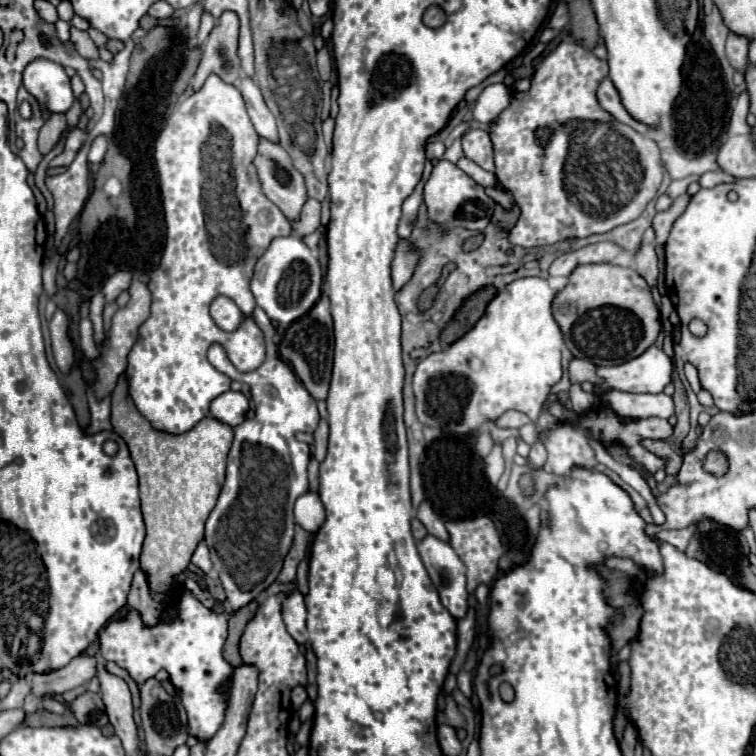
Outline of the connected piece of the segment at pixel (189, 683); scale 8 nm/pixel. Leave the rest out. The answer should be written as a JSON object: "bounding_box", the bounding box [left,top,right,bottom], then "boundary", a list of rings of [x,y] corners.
{"bounding_box":[99,589,233,741],"boundary":[[[185,589],[175,605],[175,617],[171,617],[171,621],[159,621],[149,627],[143,623],[137,609],[129,609],[125,617],[109,621],[99,635],[99,655],[123,667],[137,685],[165,669],[171,683],[181,693],[191,735],[199,741],[209,741],[225,721],[225,709],[231,695],[233,667],[223,657],[225,639],[227,617],[207,609],[195,595],[191,595],[191,591]]]}

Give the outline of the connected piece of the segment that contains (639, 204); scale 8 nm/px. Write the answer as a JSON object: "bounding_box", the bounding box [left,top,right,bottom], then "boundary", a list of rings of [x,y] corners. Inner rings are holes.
{"bounding_box":[489,37,663,247],"boundary":[[[571,37],[561,41],[557,49],[541,61],[529,91],[517,93],[511,99],[511,105],[491,121],[489,137],[493,143],[497,179],[503,189],[513,193],[521,209],[521,217],[509,233],[513,245],[541,247],[569,237],[607,233],[617,225],[637,219],[657,195],[663,179],[659,147],[653,139],[619,123],[599,105],[597,87],[605,77],[607,59],[595,57]]]}

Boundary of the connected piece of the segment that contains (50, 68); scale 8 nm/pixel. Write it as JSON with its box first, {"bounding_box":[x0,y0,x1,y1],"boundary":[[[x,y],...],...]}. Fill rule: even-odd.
{"bounding_box":[23,59,73,113],"boundary":[[[35,59],[23,69],[25,89],[45,103],[51,113],[65,113],[73,105],[73,91],[65,69],[49,59]]]}

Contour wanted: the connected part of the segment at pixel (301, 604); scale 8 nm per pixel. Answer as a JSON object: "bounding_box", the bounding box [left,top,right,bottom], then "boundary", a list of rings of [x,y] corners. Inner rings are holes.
{"bounding_box":[283,589,309,643],"boundary":[[[295,589],[283,603],[283,615],[285,615],[285,625],[289,635],[297,641],[297,643],[305,643],[309,639],[307,627],[305,627],[305,619],[307,619],[307,609],[305,609],[305,601],[303,595],[299,593],[299,589]]]}

